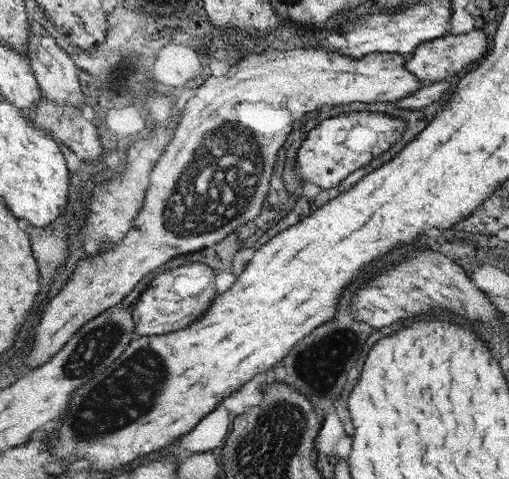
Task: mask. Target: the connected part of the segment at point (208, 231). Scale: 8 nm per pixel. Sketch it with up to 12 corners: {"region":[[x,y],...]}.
{"region":[[251,54],[183,100],[131,230],[25,374],[151,270],[255,220],[293,122],[421,84],[399,54]]}

